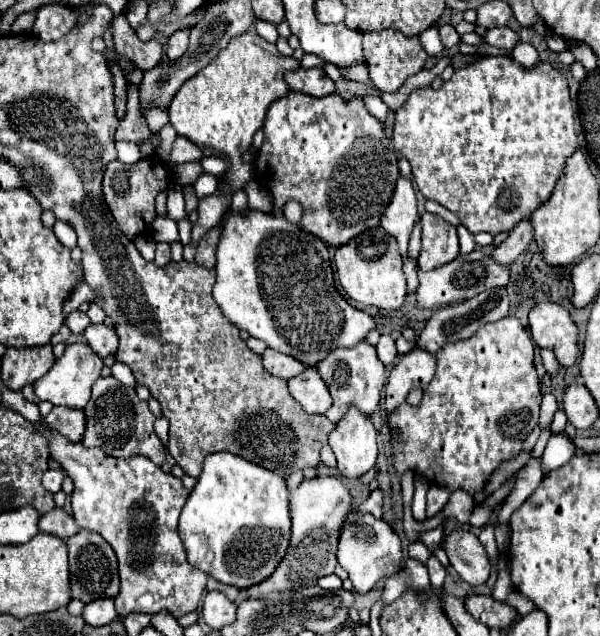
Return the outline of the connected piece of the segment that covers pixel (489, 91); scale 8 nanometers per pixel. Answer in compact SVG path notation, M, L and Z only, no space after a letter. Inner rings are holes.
M486 56L466 68L460 68L454 72L454 76L444 82L438 90L434 90L432 86L426 88L416 88L408 100L404 102L404 106L396 112L394 118L394 136L392 136L394 148L398 154L402 154L410 166L412 166L412 174L414 174L414 182L418 186L418 190L430 198L440 202L442 206L446 206L450 212L454 212L460 222L472 232L490 232L492 236L496 236L498 232L504 230L512 230L516 226L516 222L528 218L542 202L546 202L556 186L556 180L562 172L562 166L566 162L566 158L570 154L574 154L574 150L578 148L578 140L576 140L576 132L574 132L574 118L572 118L572 102L570 102L570 92L568 92L568 82L562 76L562 72L558 70L556 64L552 62L538 62L532 68L524 68L518 62L514 62L508 56Z

